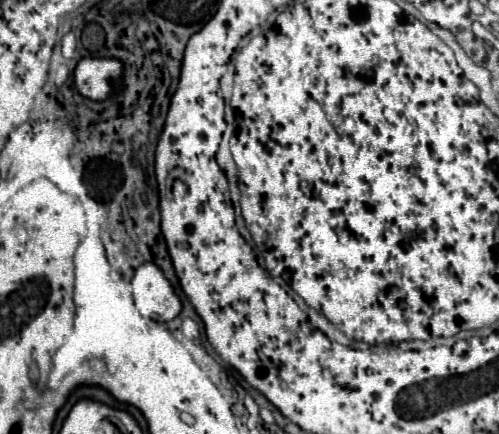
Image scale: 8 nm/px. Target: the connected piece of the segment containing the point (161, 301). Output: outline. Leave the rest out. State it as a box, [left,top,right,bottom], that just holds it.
[132,262,182,322]

